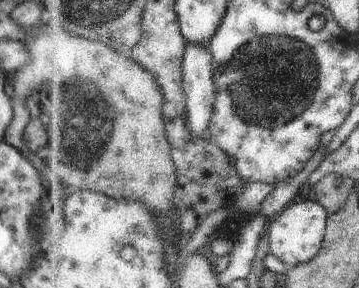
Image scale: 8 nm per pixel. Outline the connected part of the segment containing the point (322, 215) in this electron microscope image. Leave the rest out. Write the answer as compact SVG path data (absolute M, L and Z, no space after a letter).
M305 201L292 203L289 208L277 219L273 220L270 230L270 248L281 260L288 262L291 266L311 262L321 250L324 249L325 239L328 236L328 226L331 214L328 207L319 201Z

